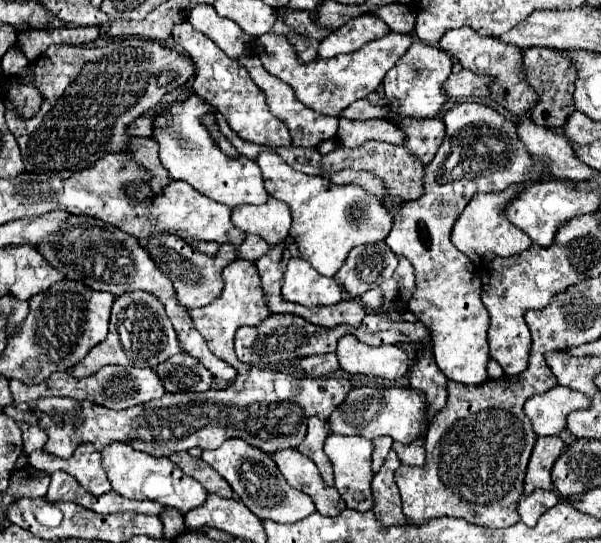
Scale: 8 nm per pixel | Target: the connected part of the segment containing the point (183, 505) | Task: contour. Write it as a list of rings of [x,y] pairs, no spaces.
[[[112,443],[102,451],[102,459],[112,489],[128,499],[158,501],[178,509],[180,513],[188,513],[190,509],[196,509],[206,503],[208,491],[204,491],[204,487],[196,479],[188,477],[178,465],[168,461],[168,457],[150,457],[124,443]]]

